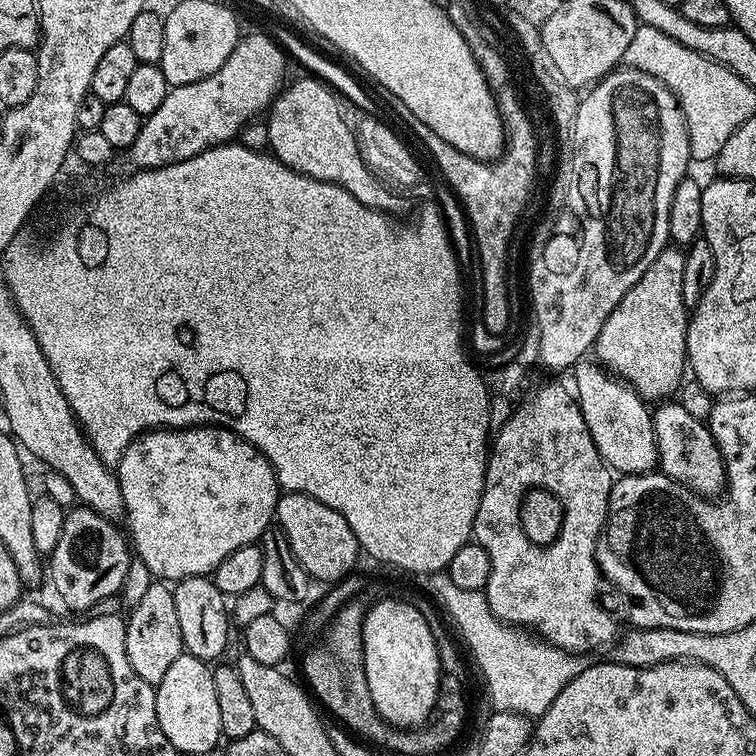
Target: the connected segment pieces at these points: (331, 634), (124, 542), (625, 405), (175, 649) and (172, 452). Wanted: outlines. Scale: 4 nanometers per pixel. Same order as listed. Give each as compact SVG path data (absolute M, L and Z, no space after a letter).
M357 596L350 598L338 610L336 616L323 629L320 641L304 656L304 676L311 695L322 705L323 711L337 716L339 723L351 735L359 738L373 749L381 748L385 753L395 754L396 746L390 742L392 734L402 734L405 729L395 728L380 717L372 705L366 676L360 676L360 661L364 659L364 636L356 636L356 620L360 620L360 604Z
M72 506L65 511L62 532L58 537L57 546L50 553L50 580L52 576L52 584L66 607L87 610L96 602L101 602L102 598L109 598L110 595L117 595L121 591L119 588L128 576L128 567L131 566L132 560L134 564L134 556L125 533L121 529L120 533L116 527L107 516L98 514L92 508Z
M585 358L575 365L575 395L582 410L582 418L598 446L598 454L613 473L637 476L657 467L660 455L652 425L649 405L629 384L612 375L607 368Z
M152 582L148 589L136 600L132 613L127 613L124 629L126 630L126 658L134 666L134 674L148 685L155 686L162 682L166 670L170 670L174 658L185 655L182 642L182 625L178 623L178 610L174 607L172 588L164 582Z
M193 426L191 428L157 428L143 433L126 446L122 458L114 468L117 478L120 480L120 489L124 499L124 516L128 520L127 535L130 537L131 547L135 555L153 572L153 577L164 582L185 580L191 576L206 576L216 571L216 567L224 561L234 550L238 550L247 544L255 544L264 531L273 523L276 514L276 504L280 501L282 489L276 483L276 471L270 466L270 462L250 442L246 442L236 432L229 428L219 426Z

